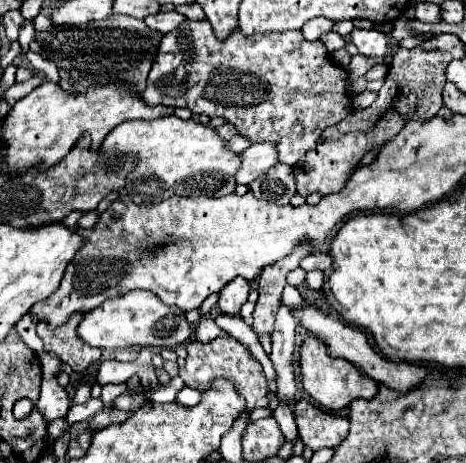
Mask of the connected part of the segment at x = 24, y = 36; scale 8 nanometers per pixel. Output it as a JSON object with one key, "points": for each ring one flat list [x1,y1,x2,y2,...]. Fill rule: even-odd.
{"points":[[25,20,25,26,21,28,21,32,19,32,19,42,21,42,21,46,23,46,23,52,21,54,25,54,27,50,29,50,29,42,33,40,33,36,35,36,35,28,33,28,33,20]]}

